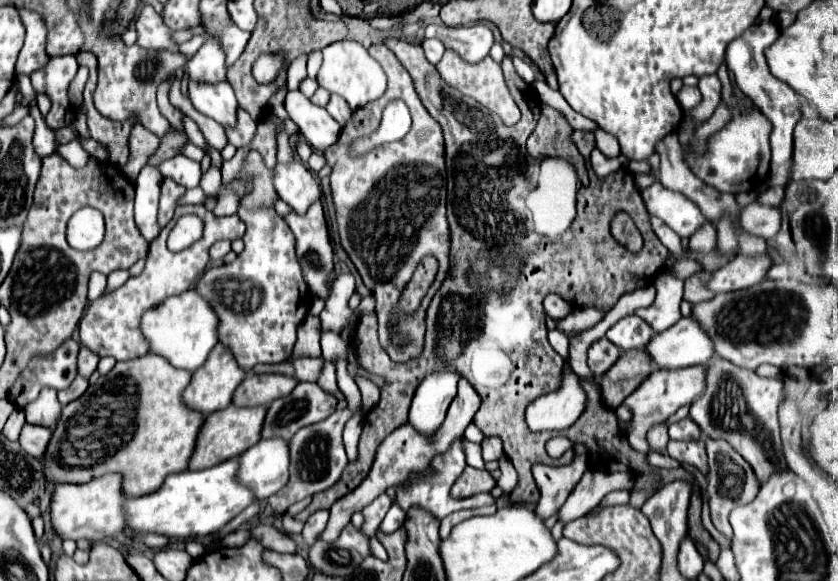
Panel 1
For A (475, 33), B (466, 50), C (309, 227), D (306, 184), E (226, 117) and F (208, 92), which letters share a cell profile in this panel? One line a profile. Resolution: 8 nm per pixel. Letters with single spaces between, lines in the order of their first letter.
A B
C
D
E F

